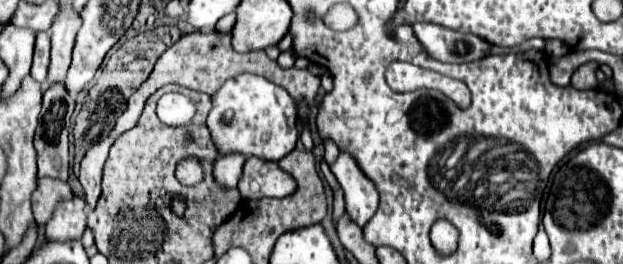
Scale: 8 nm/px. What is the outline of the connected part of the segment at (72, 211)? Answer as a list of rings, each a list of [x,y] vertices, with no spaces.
[[[73,196],[71,200],[61,200],[61,204],[57,204],[51,220],[47,222],[45,236],[49,240],[81,238],[83,230],[87,228],[85,206],[87,206],[87,202],[79,196]]]

